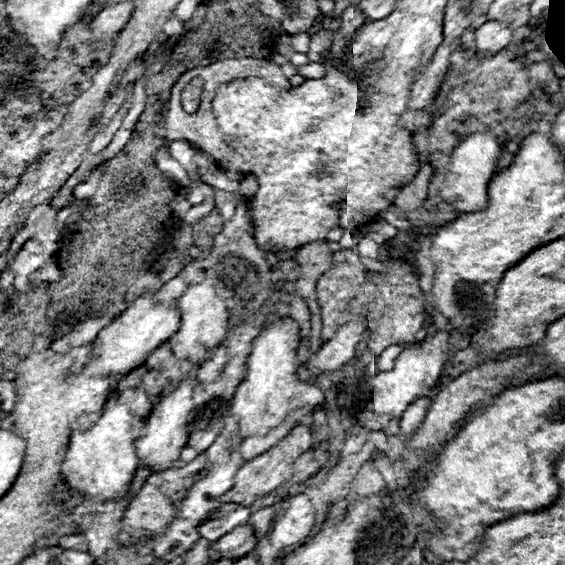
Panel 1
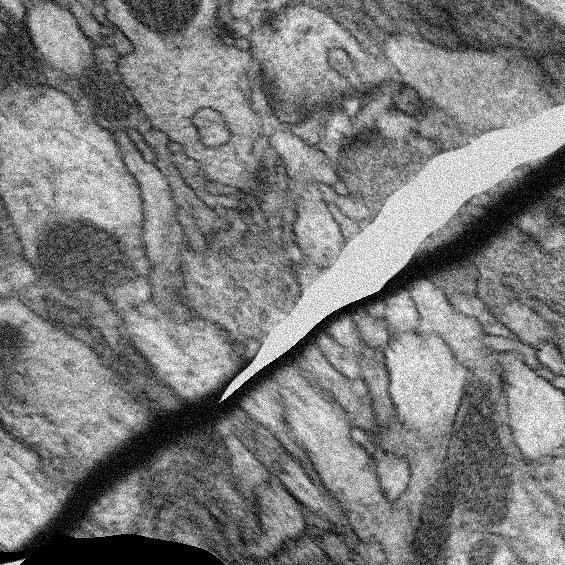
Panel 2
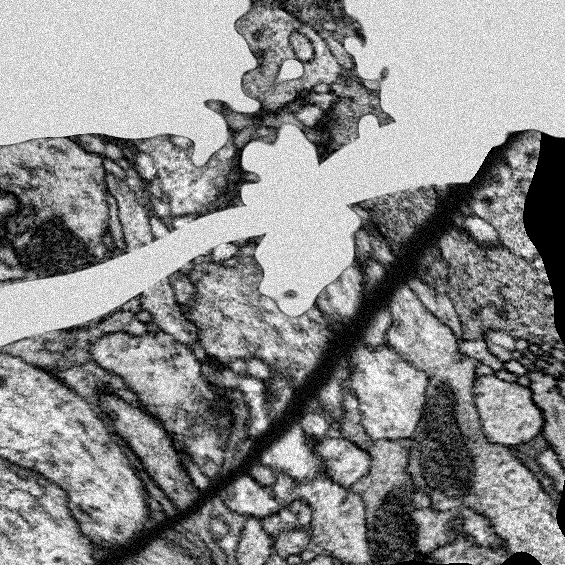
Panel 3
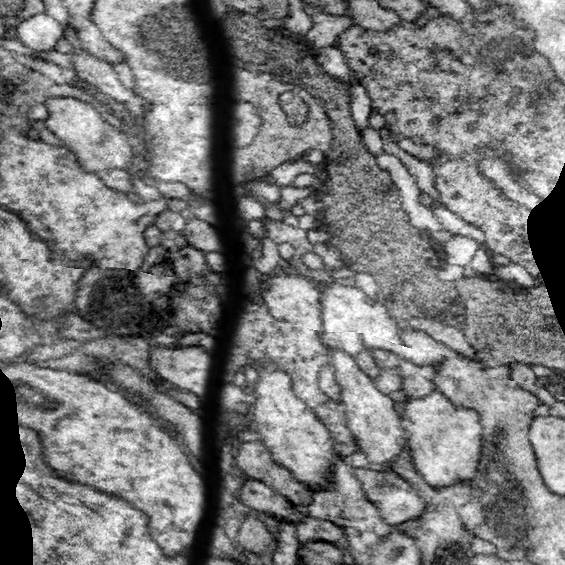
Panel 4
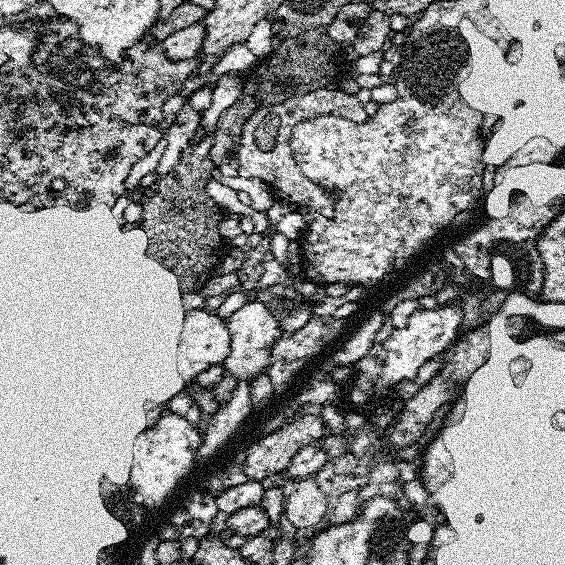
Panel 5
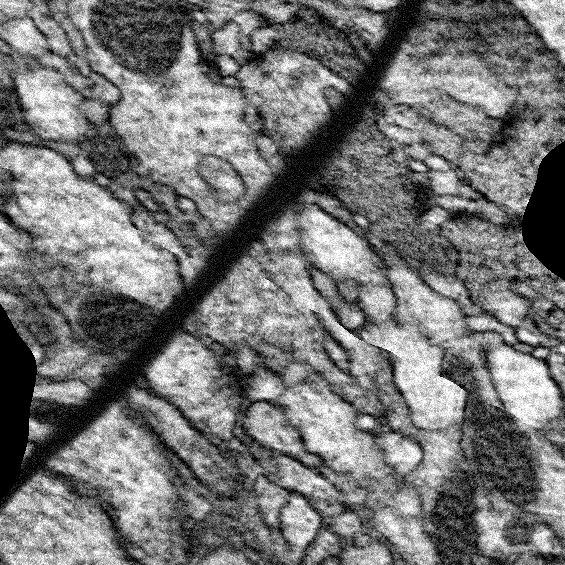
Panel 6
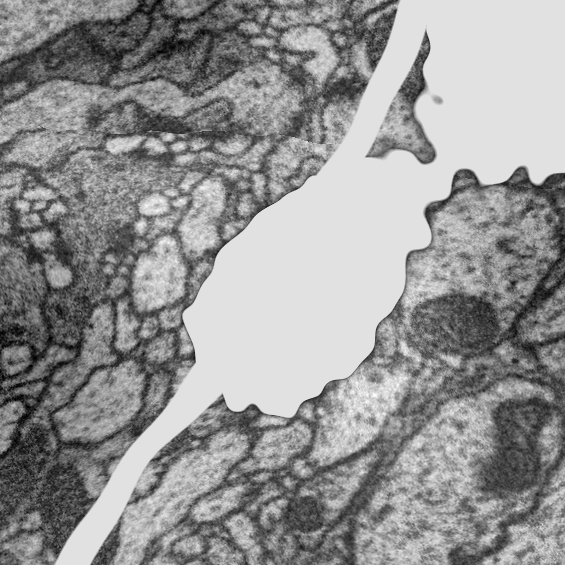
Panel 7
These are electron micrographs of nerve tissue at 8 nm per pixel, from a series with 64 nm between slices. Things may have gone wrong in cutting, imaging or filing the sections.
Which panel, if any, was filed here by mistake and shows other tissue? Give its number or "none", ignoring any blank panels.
none

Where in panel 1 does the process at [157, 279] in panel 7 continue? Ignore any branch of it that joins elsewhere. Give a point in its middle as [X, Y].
[144, 327]

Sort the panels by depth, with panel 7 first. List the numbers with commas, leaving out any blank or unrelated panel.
7, 2, 6, 3, 4, 5, 1

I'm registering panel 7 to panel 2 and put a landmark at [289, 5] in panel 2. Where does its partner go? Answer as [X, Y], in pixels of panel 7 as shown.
[278, 61]

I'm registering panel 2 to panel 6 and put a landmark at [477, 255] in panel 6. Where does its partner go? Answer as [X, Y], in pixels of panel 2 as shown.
[496, 272]

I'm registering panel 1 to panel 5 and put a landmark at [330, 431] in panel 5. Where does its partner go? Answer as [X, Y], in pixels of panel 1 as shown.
[320, 439]

